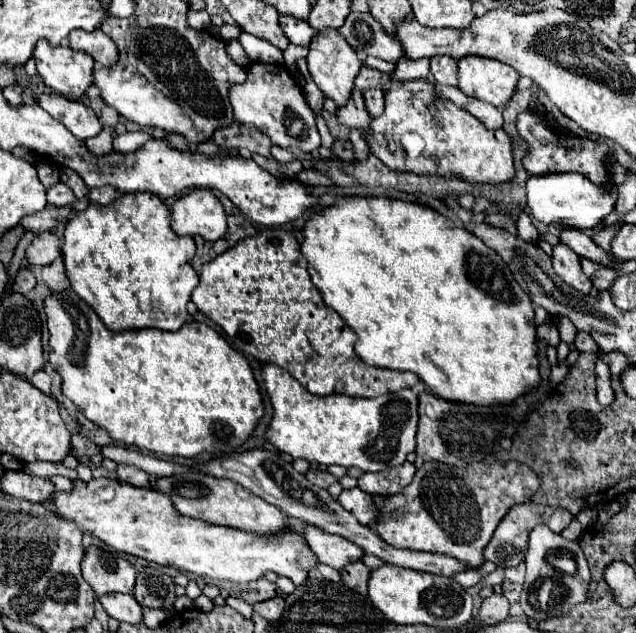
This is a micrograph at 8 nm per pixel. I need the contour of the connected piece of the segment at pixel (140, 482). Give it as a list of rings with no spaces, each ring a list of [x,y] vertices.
[[[119,465],[117,467],[117,475],[123,483],[129,483],[133,487],[149,487],[151,485],[151,475],[147,475],[145,471],[137,469],[137,467],[129,467],[129,465]]]

